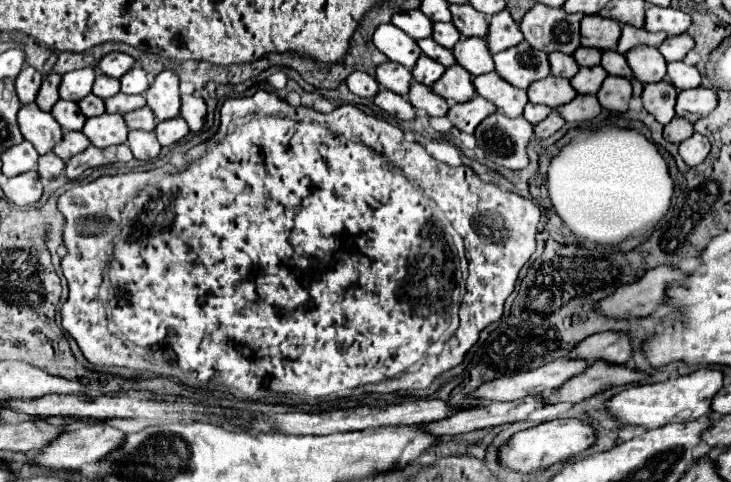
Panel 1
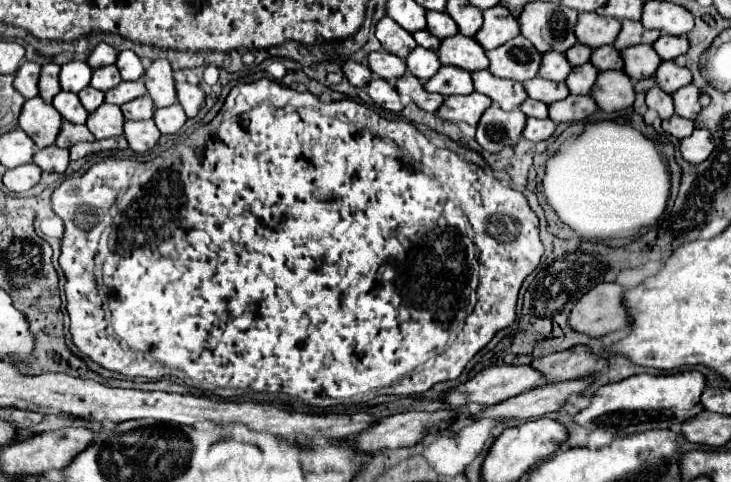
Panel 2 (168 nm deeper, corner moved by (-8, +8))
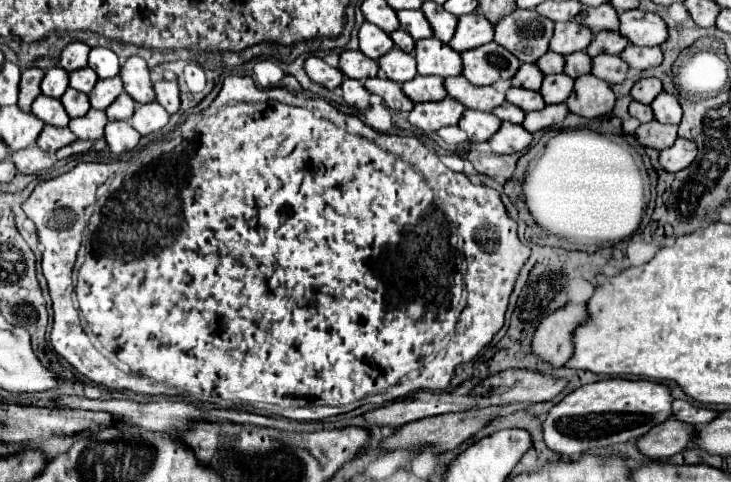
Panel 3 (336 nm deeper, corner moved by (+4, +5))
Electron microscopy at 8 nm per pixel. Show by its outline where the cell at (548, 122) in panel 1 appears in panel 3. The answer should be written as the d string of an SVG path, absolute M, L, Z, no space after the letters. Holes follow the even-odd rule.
M502 122L500 130L488 140L490 150L494 154L522 152L528 148L530 142L532 142L532 134L528 134L520 124L512 124L512 122Z

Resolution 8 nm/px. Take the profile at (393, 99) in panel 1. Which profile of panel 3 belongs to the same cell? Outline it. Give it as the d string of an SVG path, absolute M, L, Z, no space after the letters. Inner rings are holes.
M346 78L346 80L340 84L340 88L342 88L342 98L344 98L350 106L360 108L360 110L364 110L364 108L370 106L370 104L368 104L370 92L364 88L364 84L362 84L360 80L350 80L350 78Z

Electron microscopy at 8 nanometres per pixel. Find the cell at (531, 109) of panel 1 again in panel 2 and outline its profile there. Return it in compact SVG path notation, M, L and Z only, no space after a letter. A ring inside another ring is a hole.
M526 99L520 109L528 115L528 117L538 117L538 119L544 119L548 117L548 105L546 103L540 103L540 101L532 101L532 99Z

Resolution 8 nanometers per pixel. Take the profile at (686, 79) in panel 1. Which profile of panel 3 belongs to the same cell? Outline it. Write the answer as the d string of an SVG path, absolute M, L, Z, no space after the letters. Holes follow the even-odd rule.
M644 78L644 80L638 80L638 82L632 86L630 96L632 96L632 100L636 100L636 102L650 104L660 92L662 92L662 82L660 82L658 78Z

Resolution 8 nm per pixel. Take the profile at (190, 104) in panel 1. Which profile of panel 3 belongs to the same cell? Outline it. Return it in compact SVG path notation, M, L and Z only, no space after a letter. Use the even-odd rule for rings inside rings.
M154 82L154 92L156 92L156 102L160 102L168 114L174 114L180 108L180 92L176 82Z

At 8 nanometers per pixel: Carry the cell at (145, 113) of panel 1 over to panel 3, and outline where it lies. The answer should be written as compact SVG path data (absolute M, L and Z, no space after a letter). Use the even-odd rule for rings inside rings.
M124 92L120 94L120 98L116 98L116 102L112 102L112 106L106 108L106 116L108 120L130 120L134 110L136 110L136 102Z

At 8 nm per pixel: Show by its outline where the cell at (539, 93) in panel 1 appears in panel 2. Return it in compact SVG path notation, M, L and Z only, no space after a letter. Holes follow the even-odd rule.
M536 77L536 79L524 81L522 85L524 85L524 89L526 89L526 93L528 93L530 99L538 99L538 101L544 101L548 105L570 95L570 91L568 91L568 87L566 87L564 81L552 83L552 81L546 81L546 79Z

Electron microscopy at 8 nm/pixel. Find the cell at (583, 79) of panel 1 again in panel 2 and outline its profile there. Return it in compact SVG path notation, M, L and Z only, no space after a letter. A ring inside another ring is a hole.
M584 63L580 67L574 67L570 71L570 75L566 77L566 85L570 89L572 95L586 95L592 85L596 83L600 71L596 71L596 67L592 67L592 63Z

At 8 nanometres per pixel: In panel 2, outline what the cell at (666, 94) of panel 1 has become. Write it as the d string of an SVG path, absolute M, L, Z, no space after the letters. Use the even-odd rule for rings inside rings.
M652 87L646 93L646 105L650 109L656 109L660 119L670 119L674 115L674 103L672 103L672 95L666 91L660 91L660 87Z

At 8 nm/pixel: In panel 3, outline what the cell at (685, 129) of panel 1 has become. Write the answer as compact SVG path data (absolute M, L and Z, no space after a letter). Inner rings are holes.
M652 120L652 122L640 124L640 128L634 132L634 138L646 148L664 150L676 142L676 138L678 138L676 132L678 132L678 126L660 124L660 122Z

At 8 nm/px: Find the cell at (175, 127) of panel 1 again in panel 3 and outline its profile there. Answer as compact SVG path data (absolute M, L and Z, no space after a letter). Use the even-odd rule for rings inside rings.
M148 102L148 104L140 104L136 106L136 112L132 114L130 122L132 126L142 134L152 134L158 132L160 128L166 126L166 122L170 120L170 114L158 104L158 102Z

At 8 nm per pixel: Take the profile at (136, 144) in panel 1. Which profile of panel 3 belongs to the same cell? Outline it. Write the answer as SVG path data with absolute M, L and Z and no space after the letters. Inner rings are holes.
M124 120L124 122L108 122L104 138L108 142L110 152L122 154L122 152L132 150L138 144L140 134L130 126L128 120Z

